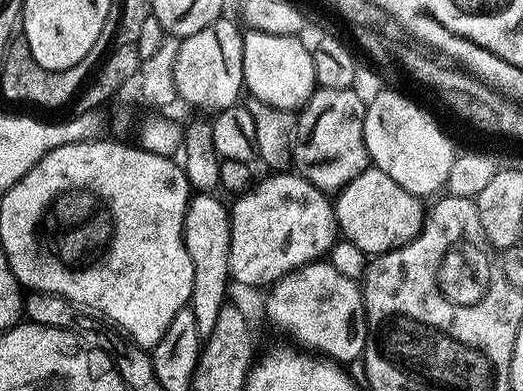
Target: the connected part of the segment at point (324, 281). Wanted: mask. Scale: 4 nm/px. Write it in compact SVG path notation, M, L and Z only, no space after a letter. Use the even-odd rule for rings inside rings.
M318 260L284 274L272 283L265 310L271 321L305 342L312 351L338 363L349 364L362 357L369 331L365 321L363 290L354 279L339 276L328 261Z

